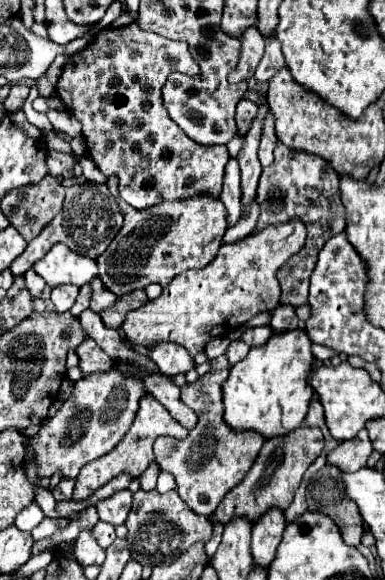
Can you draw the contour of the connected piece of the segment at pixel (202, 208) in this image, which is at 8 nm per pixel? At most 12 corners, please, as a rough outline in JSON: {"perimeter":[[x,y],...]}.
{"perimeter":[[107,187],[125,225],[97,259],[117,299],[213,261],[219,199],[137,211]]}

